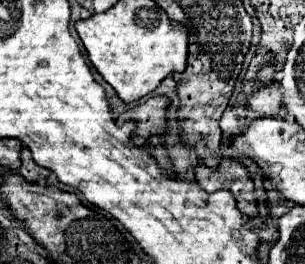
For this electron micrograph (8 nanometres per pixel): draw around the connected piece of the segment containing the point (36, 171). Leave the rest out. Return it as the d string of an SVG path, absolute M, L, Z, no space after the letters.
M26 147L22 149L22 167L18 171L26 181L40 181L40 179L46 179L50 175L48 169L42 169L40 165L34 163L32 153Z

